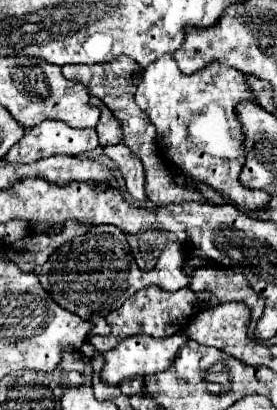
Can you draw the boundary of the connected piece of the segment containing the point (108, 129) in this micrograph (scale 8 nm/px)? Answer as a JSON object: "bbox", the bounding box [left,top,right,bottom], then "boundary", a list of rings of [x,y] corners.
{"bbox":[90,97,122,145],"boundary":[[[92,97],[90,103],[100,107],[100,121],[96,125],[96,131],[98,131],[98,137],[100,137],[100,145],[118,145],[118,143],[122,143],[120,121],[112,115],[112,111],[108,111],[108,107],[100,99]]]}

